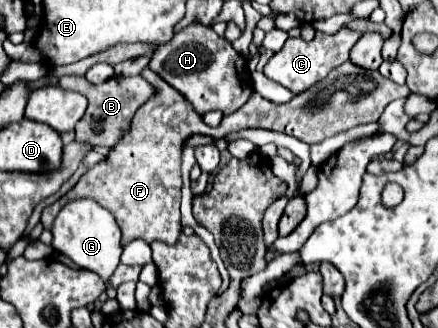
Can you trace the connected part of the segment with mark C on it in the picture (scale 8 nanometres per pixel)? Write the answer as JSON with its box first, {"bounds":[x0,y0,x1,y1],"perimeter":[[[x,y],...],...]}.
{"bounds":[265,27,363,93],"perimeter":[[[349,27],[337,31],[335,35],[327,35],[327,33],[315,33],[313,41],[303,41],[301,37],[297,39],[287,39],[283,49],[279,53],[275,53],[269,63],[265,65],[265,77],[273,79],[277,83],[281,83],[283,87],[287,87],[293,93],[303,93],[305,89],[309,89],[311,85],[315,85],[317,81],[325,79],[331,69],[337,69],[337,65],[349,61],[349,51],[353,49],[353,45],[361,39],[363,33],[353,31]]]}

